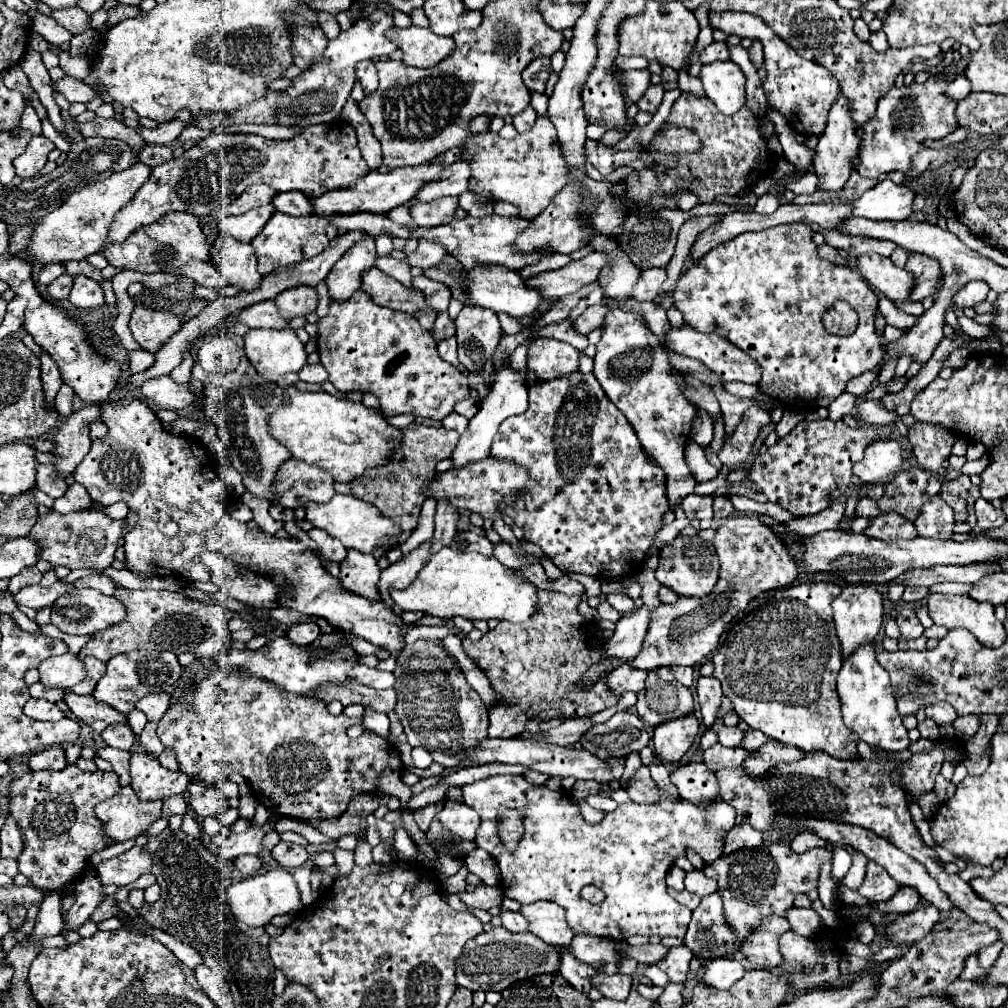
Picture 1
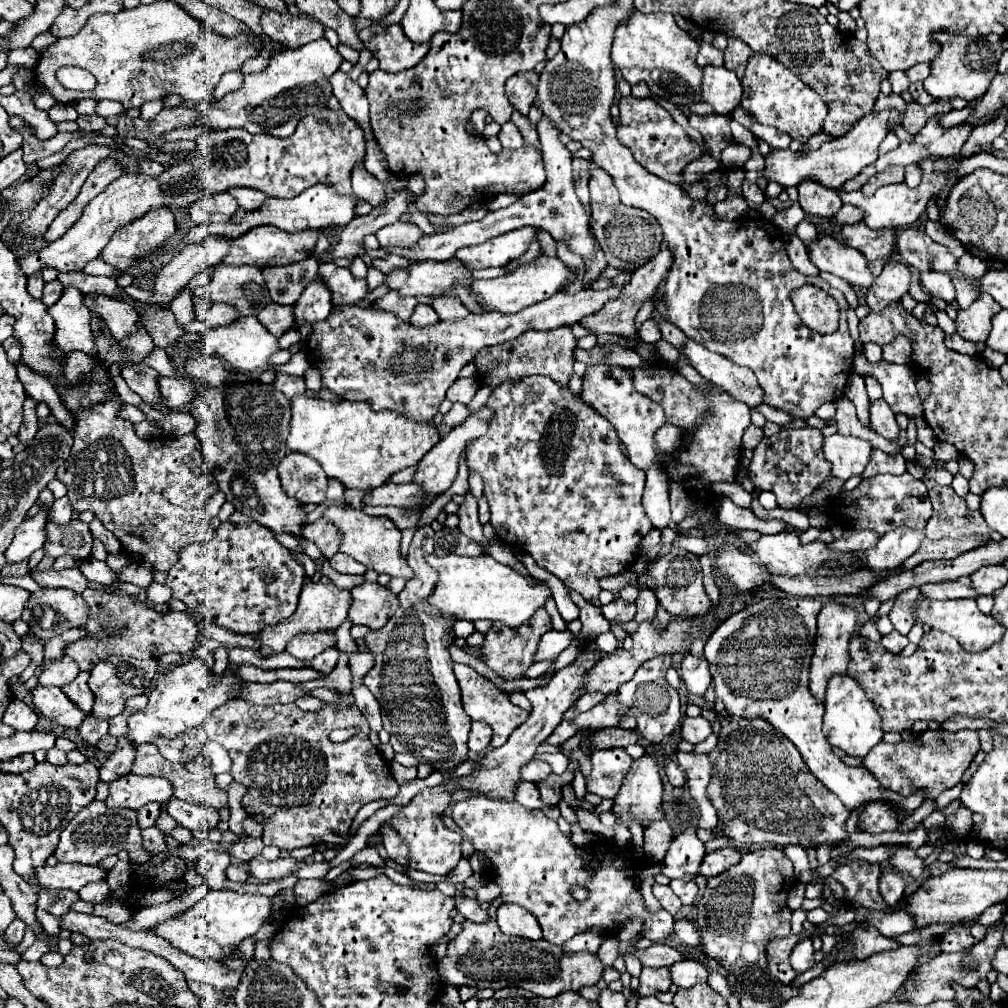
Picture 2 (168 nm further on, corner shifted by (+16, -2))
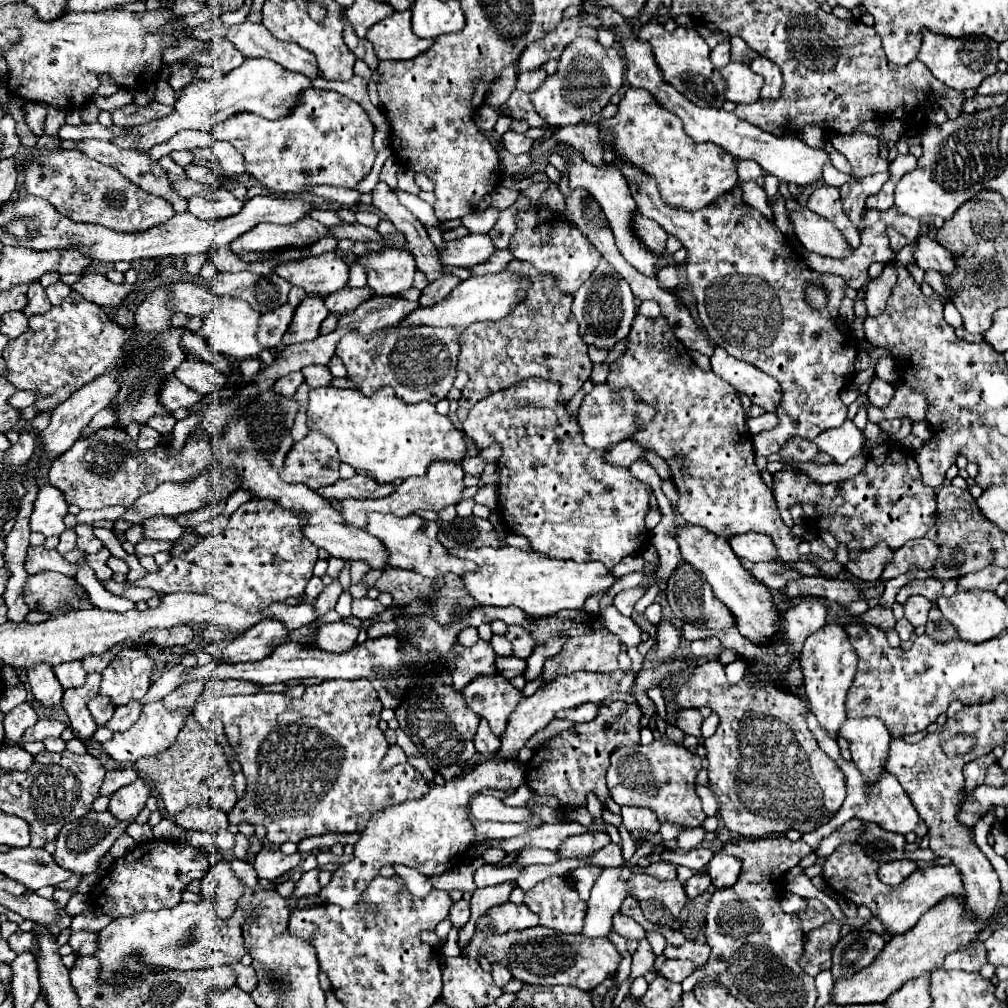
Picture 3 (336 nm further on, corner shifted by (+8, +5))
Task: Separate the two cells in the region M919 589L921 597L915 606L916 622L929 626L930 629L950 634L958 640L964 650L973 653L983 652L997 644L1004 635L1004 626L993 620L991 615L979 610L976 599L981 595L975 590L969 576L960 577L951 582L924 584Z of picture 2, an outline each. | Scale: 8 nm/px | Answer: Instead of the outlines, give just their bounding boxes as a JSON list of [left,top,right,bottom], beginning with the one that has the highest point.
[[919,576,981,600],[915,597,1005,653]]

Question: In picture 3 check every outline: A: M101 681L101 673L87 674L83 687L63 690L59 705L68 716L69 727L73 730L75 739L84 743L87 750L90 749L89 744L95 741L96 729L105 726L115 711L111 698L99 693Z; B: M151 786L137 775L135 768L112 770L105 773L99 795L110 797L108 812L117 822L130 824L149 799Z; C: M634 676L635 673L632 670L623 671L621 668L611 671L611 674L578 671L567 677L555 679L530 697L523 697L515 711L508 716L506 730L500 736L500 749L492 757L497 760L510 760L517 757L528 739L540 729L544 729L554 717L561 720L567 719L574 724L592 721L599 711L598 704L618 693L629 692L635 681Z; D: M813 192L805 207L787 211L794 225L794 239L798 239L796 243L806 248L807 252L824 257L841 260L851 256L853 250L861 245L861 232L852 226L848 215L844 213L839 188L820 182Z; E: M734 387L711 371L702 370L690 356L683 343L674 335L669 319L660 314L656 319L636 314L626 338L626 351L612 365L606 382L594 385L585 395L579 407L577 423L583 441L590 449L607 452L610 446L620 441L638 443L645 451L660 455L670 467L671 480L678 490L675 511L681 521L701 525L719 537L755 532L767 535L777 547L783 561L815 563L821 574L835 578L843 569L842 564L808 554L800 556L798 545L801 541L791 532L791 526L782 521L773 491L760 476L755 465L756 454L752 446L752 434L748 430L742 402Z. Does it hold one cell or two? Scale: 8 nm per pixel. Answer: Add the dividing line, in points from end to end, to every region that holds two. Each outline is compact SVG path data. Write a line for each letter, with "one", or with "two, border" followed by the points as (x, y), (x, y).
A: two, border (98, 691), (87, 702), (86, 706), (92, 718), (99, 725)
B: two, border (138, 778), (122, 786), (109, 796)
C: two, border (597, 704), (584, 702), (577, 706), (562, 709), (554, 716)
D: two, border (805, 207), (807, 206), (812, 211), (826, 218), (852, 250)
E: two, border (606, 382), (613, 389), (626, 387), (637, 401), (655, 411), (628, 439)

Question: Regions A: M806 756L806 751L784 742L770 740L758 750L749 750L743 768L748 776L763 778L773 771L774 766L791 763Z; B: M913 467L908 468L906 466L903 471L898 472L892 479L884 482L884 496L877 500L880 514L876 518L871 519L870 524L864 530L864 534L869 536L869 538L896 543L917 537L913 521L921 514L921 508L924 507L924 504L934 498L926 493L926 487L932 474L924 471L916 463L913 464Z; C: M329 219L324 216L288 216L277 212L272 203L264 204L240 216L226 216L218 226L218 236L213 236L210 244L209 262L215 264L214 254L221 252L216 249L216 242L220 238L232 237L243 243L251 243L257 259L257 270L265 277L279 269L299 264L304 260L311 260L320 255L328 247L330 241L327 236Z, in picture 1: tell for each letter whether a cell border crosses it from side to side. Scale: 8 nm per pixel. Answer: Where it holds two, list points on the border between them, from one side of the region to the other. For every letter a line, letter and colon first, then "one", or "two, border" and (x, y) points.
A: one
B: two, border (880, 514), (895, 511), (912, 521)
C: two, border (275, 211), (262, 227), (251, 243)

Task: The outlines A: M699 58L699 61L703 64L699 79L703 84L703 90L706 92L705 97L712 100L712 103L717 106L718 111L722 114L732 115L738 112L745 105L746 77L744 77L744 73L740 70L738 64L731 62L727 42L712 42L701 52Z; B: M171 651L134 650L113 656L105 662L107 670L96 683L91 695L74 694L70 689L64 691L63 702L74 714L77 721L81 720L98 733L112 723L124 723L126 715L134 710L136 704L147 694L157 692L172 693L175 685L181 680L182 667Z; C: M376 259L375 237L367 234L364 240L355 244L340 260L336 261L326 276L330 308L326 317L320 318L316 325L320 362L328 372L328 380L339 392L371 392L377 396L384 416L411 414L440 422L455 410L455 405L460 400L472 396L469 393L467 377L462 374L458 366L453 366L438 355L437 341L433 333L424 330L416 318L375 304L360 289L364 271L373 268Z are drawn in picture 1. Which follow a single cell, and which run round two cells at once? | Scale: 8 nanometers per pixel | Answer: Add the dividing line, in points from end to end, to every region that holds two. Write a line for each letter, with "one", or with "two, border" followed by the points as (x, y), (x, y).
A: two, border (730, 60), (716, 60), (703, 65)
B: two, border (90, 695), (108, 704), (125, 715)
C: two, border (359, 289), (344, 301), (330, 301)

